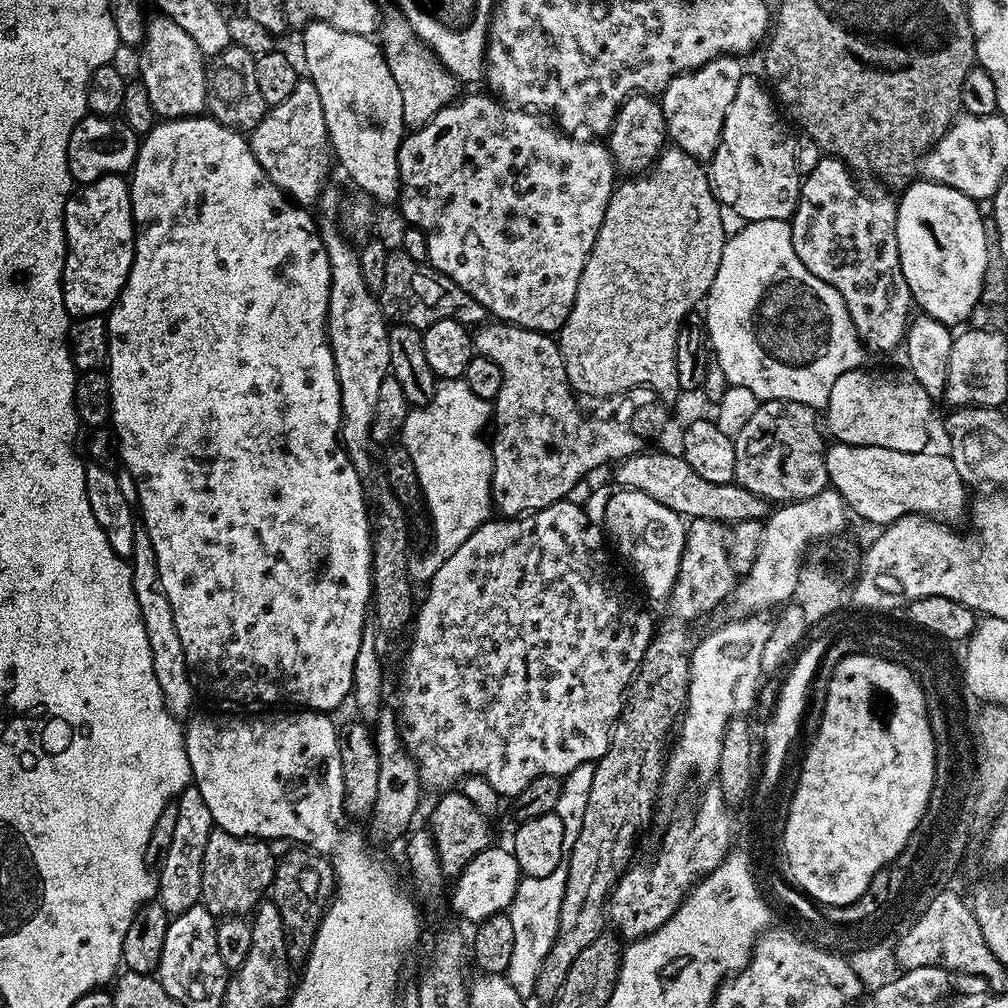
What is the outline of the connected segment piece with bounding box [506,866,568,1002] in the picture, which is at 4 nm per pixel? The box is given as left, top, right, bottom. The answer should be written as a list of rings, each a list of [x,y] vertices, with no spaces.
[[[562,866],[546,878],[523,877],[516,888],[512,905],[506,909],[510,927],[514,929],[514,950],[510,954],[510,966],[506,975],[510,986],[514,986],[514,990],[518,990],[518,994],[526,1002],[535,997],[542,962],[546,962],[546,954],[550,954],[556,941],[558,914],[562,914],[562,894],[566,894],[567,873],[567,867]]]

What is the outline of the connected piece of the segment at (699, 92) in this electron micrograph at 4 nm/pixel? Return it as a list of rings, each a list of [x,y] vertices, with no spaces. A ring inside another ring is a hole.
[[[710,61],[692,71],[690,84],[688,84],[688,80],[679,80],[675,76],[673,80],[676,81],[676,84],[669,83],[672,86],[672,92],[662,93],[662,107],[668,127],[668,140],[675,147],[690,154],[695,160],[710,161],[716,148],[720,145],[723,124],[696,124],[696,120],[720,120],[720,112],[716,112],[716,108],[696,108],[696,104],[676,104],[676,100],[684,100],[684,96],[680,96],[680,92],[696,92],[696,96],[708,96],[708,92],[716,92],[716,88],[720,88],[720,84],[724,84],[724,88],[728,88],[728,84],[732,84],[732,88],[738,88],[739,80],[745,74],[746,72],[724,72],[724,80],[720,80],[720,64],[713,64]]]

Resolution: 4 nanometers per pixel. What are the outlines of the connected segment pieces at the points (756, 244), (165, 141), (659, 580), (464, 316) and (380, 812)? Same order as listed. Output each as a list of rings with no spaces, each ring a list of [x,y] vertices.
[[[787,219],[768,220],[768,221],[750,221],[743,225],[741,232],[736,232],[727,237],[722,250],[722,262],[718,266],[718,274],[714,274],[714,282],[710,286],[704,308],[704,320],[708,323],[708,332],[706,328],[706,340],[710,345],[711,351],[718,363],[722,366],[722,371],[728,379],[729,385],[737,384],[744,386],[755,394],[760,402],[765,400],[785,400],[786,402],[798,402],[811,408],[820,410],[827,405],[830,398],[830,389],[834,387],[834,382],[842,378],[850,370],[861,367],[865,363],[866,349],[860,340],[860,335],[854,330],[854,322],[846,310],[846,302],[834,286],[822,282],[806,266],[802,266],[802,258],[794,254],[794,242],[792,241],[792,226]]]
[[[201,114],[201,115],[196,115],[196,116],[184,116],[184,117],[182,117],[182,118],[180,118],[180,119],[161,119],[161,120],[160,120],[160,121],[159,121],[159,122],[158,122],[158,123],[157,123],[157,124],[155,124],[155,126],[154,126],[154,127],[152,127],[152,129],[150,129],[150,130],[149,130],[149,132],[146,132],[146,133],[143,133],[143,136],[142,136],[142,139],[141,139],[141,142],[140,142],[140,149],[139,149],[139,150],[138,150],[138,154],[137,154],[137,155],[136,155],[136,165],[134,165],[134,167],[133,167],[133,168],[132,168],[132,170],[131,170],[131,173],[130,173],[130,187],[131,187],[131,190],[132,190],[132,219],[133,219],[133,221],[135,221],[135,223],[136,223],[136,224],[137,224],[137,225],[140,225],[140,226],[143,226],[143,224],[148,224],[148,225],[146,225],[146,226],[145,226],[145,228],[143,228],[143,227],[141,227],[141,228],[140,228],[140,229],[139,229],[139,231],[137,231],[137,233],[136,233],[136,253],[135,253],[135,254],[134,254],[134,258],[133,258],[133,259],[132,259],[132,265],[131,265],[131,266],[130,266],[130,274],[129,274],[129,275],[128,275],[128,277],[127,277],[127,278],[126,278],[126,282],[125,282],[125,283],[124,283],[124,289],[123,289],[123,290],[122,290],[122,291],[120,291],[120,296],[119,296],[119,297],[118,297],[118,299],[116,299],[116,303],[115,303],[115,304],[113,304],[113,305],[112,305],[112,307],[111,307],[111,309],[110,309],[110,311],[109,311],[109,312],[108,312],[108,313],[107,313],[107,316],[106,316],[106,319],[107,319],[107,322],[108,322],[108,341],[109,341],[109,342],[110,342],[110,354],[109,354],[109,355],[108,355],[108,362],[107,362],[107,365],[106,365],[106,371],[107,371],[107,373],[108,373],[108,381],[109,381],[109,382],[110,382],[110,394],[111,394],[111,395],[112,395],[112,419],[111,419],[111,421],[110,421],[110,427],[111,427],[111,429],[112,429],[112,431],[113,431],[113,432],[115,432],[115,433],[116,433],[116,442],[117,442],[117,445],[118,445],[118,456],[119,456],[119,459],[120,459],[120,460],[121,460],[121,461],[122,461],[122,464],[125,464],[125,466],[126,466],[126,467],[128,467],[128,472],[129,472],[129,474],[130,474],[130,475],[132,475],[132,476],[133,476],[133,478],[134,478],[134,479],[136,479],[136,496],[137,496],[137,497],[136,497],[136,496],[135,496],[135,499],[136,499],[136,500],[137,500],[137,501],[138,501],[138,516],[139,516],[139,519],[140,519],[140,520],[141,520],[141,521],[142,521],[142,526],[143,526],[143,528],[144,528],[144,529],[145,529],[145,530],[147,530],[147,532],[148,532],[148,533],[149,533],[149,534],[150,534],[150,542],[151,542],[151,543],[152,543],[152,545],[153,545],[153,546],[154,546],[154,558],[158,558],[158,574],[159,574],[159,575],[160,575],[160,577],[161,577],[161,578],[162,578],[162,590],[166,590],[166,598],[170,598],[170,610],[174,610],[174,626],[175,626],[175,627],[176,627],[176,628],[177,628],[177,629],[178,629],[178,638],[182,638],[182,650],[183,650],[183,651],[184,651],[184,653],[185,653],[185,654],[186,654],[186,662],[187,662],[187,663],[188,663],[188,673],[189,673],[189,674],[190,674],[190,675],[191,675],[191,676],[192,676],[192,682],[193,682],[193,685],[195,685],[195,687],[196,687],[196,688],[197,688],[197,689],[199,689],[199,691],[200,691],[200,688],[201,688],[201,690],[202,690],[202,691],[204,691],[204,692],[209,692],[209,694],[210,694],[210,695],[212,695],[212,696],[217,696],[217,698],[218,698],[218,699],[220,699],[220,700],[224,700],[224,699],[228,699],[228,700],[237,700],[237,702],[238,702],[238,703],[240,703],[240,704],[244,704],[244,703],[248,703],[248,704],[252,704],[252,703],[254,703],[254,702],[255,702],[255,700],[261,700],[261,702],[262,702],[262,703],[264,703],[264,704],[288,704],[288,705],[284,705],[284,706],[295,706],[295,707],[296,707],[296,708],[297,708],[297,709],[300,709],[300,710],[311,710],[311,711],[314,711],[314,712],[323,712],[323,713],[325,713],[325,714],[328,714],[328,713],[331,713],[331,712],[332,712],[332,711],[333,711],[333,710],[332,710],[332,709],[331,709],[331,708],[336,708],[336,707],[338,707],[338,706],[339,706],[339,704],[340,704],[340,703],[342,703],[342,702],[343,702],[343,700],[345,700],[345,701],[347,701],[347,700],[348,700],[348,699],[349,699],[349,697],[351,697],[351,695],[352,695],[352,679],[353,679],[353,678],[354,678],[354,658],[358,658],[358,646],[359,646],[359,645],[360,645],[360,643],[361,643],[361,642],[362,642],[362,630],[363,630],[363,629],[364,629],[364,626],[365,626],[365,623],[366,623],[366,621],[367,621],[367,620],[368,620],[368,619],[369,619],[369,616],[370,616],[370,605],[371,605],[371,603],[372,603],[372,542],[373,542],[373,521],[372,521],[372,520],[371,520],[371,519],[370,519],[370,504],[369,504],[369,501],[368,501],[368,504],[367,504],[367,502],[366,502],[366,501],[364,501],[364,484],[363,484],[363,482],[362,482],[362,481],[360,481],[360,480],[363,480],[363,479],[362,479],[362,473],[360,473],[360,472],[359,472],[359,471],[358,471],[358,470],[357,470],[357,468],[356,468],[356,467],[355,467],[355,466],[354,466],[354,462],[353,462],[353,461],[352,461],[352,459],[350,459],[350,457],[349,457],[349,456],[348,456],[348,451],[347,451],[347,449],[345,449],[345,448],[344,448],[344,445],[343,445],[343,444],[342,444],[342,443],[341,443],[341,441],[340,441],[340,387],[339,387],[339,386],[338,386],[338,378],[337,378],[337,377],[336,377],[336,367],[335,367],[335,366],[334,366],[334,354],[333,354],[333,353],[332,353],[332,351],[331,351],[331,350],[330,350],[330,346],[329,346],[329,345],[328,345],[328,299],[329,299],[329,298],[330,298],[330,286],[331,286],[331,285],[332,285],[332,279],[331,279],[331,278],[330,278],[330,258],[329,258],[329,257],[328,257],[328,255],[327,255],[327,254],[326,254],[326,246],[325,246],[325,245],[324,245],[324,240],[323,240],[323,239],[322,239],[322,237],[320,237],[320,230],[319,230],[319,227],[318,227],[318,220],[317,220],[317,217],[316,217],[316,216],[315,216],[315,215],[313,215],[313,213],[312,213],[312,216],[311,216],[311,214],[310,214],[310,213],[308,213],[308,212],[311,212],[311,211],[309,211],[309,209],[308,209],[308,208],[307,208],[307,207],[304,207],[304,206],[301,206],[301,205],[299,205],[299,204],[297,204],[297,203],[295,203],[295,202],[293,202],[293,201],[292,201],[292,200],[291,200],[291,199],[289,199],[289,197],[288,197],[288,196],[287,196],[287,195],[286,195],[286,194],[285,194],[285,193],[284,193],[284,192],[283,192],[283,191],[282,191],[282,189],[281,189],[281,188],[279,188],[279,187],[278,187],[278,185],[276,185],[276,183],[274,183],[274,182],[273,182],[273,181],[272,181],[272,179],[271,179],[271,178],[270,178],[270,177],[269,177],[269,176],[268,176],[268,175],[266,175],[266,174],[265,174],[265,172],[264,172],[264,171],[263,171],[263,170],[262,170],[262,166],[258,166],[258,158],[254,158],[254,154],[253,154],[253,153],[252,153],[252,146],[251,146],[251,143],[249,143],[249,141],[248,141],[248,140],[247,140],[247,139],[246,139],[246,136],[245,136],[245,133],[243,133],[243,132],[237,132],[237,131],[236,131],[236,129],[235,129],[235,128],[227,128],[227,127],[226,127],[226,126],[222,126],[222,125],[221,125],[221,124],[219,124],[219,122],[218,122],[218,121],[216,121],[216,120],[213,120],[213,119],[212,119],[212,117],[211,117],[211,116],[209,116],[209,115],[207,115],[207,114]]]
[[[616,490],[604,508],[602,528],[614,552],[616,547],[615,555],[620,555],[640,579],[639,587],[643,595],[649,601],[667,601],[672,595],[672,587],[678,578],[678,566],[682,562],[686,524],[681,516],[662,506],[662,502],[654,502],[654,498],[646,494]]]
[[[401,250],[389,251],[386,258],[385,277],[378,291],[380,308],[392,324],[405,324],[421,330],[434,326],[434,322],[453,320],[465,326],[479,326],[485,323],[484,307],[462,286],[446,278],[438,269],[425,262],[410,258]]]
[[[381,711],[380,719],[374,724],[374,735],[380,765],[378,766],[378,798],[370,821],[372,820],[373,826],[376,827],[377,838],[392,844],[399,836],[407,837],[413,827],[412,819],[416,816],[416,807],[420,804],[420,792],[422,793],[420,769],[417,768],[416,761],[409,756],[407,748],[404,747],[395,711]]]

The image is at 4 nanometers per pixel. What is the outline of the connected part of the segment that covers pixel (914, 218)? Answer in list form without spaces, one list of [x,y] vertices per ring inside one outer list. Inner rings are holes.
[[[917,179],[908,185],[899,193],[898,203],[896,205],[896,237],[898,238],[898,250],[900,251],[900,265],[902,266],[902,274],[906,278],[906,286],[910,286],[910,294],[912,295],[915,307],[921,313],[930,318],[934,318],[938,322],[949,326],[957,326],[969,319],[974,310],[974,306],[980,301],[982,294],[982,282],[984,275],[988,269],[988,243],[986,242],[986,230],[984,229],[985,217],[980,216],[981,205],[977,201],[972,200],[966,194],[962,194],[958,190],[954,190],[945,184],[936,183],[935,179],[928,180]]]

